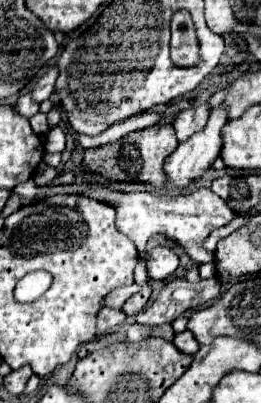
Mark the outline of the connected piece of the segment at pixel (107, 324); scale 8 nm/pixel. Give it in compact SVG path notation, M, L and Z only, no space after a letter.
M104 308L100 310L100 316L96 318L98 322L98 334L106 334L110 328L122 324L126 320L126 314L122 310L116 310L116 308Z

